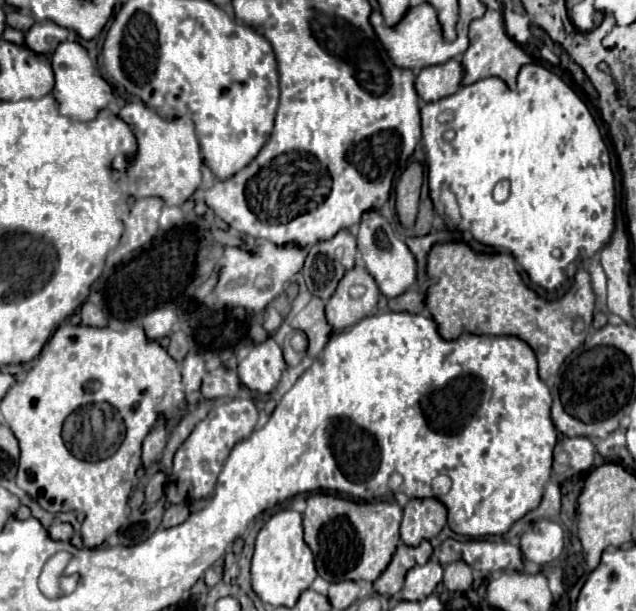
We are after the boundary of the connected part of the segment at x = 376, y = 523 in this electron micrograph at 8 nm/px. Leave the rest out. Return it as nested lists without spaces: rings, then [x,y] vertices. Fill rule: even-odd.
[[[309,495],[303,513],[305,543],[315,555],[317,575],[329,583],[367,581],[373,583],[389,565],[399,543],[401,507],[385,501],[347,501],[335,495]]]

